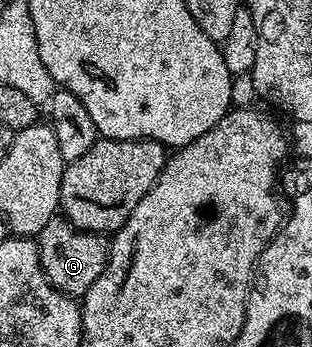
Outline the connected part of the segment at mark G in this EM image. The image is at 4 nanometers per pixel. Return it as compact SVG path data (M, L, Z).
M55 214L40 230L36 237L40 266L48 278L50 285L66 296L81 298L87 290L104 274L106 263L110 257L110 246L105 235L96 232L81 232L74 228L61 215Z

